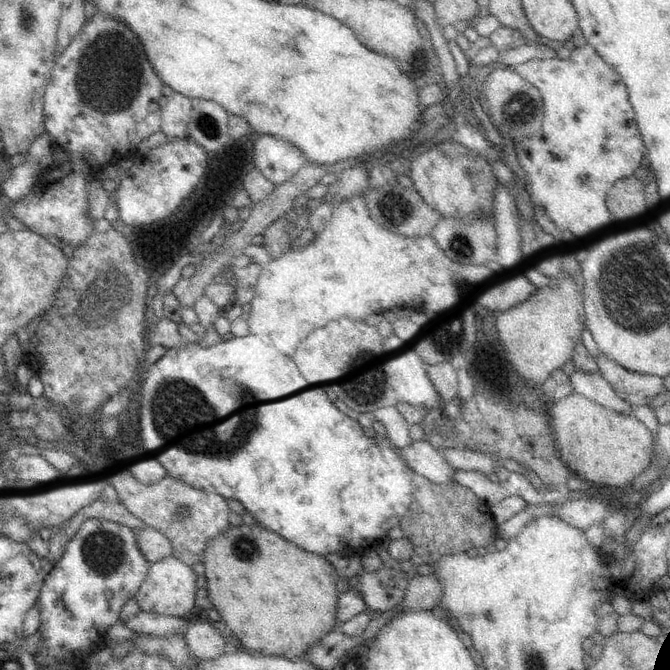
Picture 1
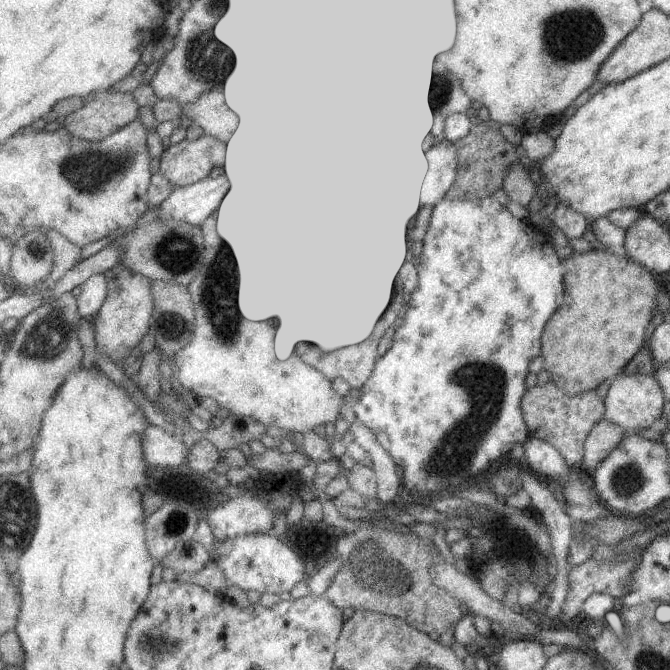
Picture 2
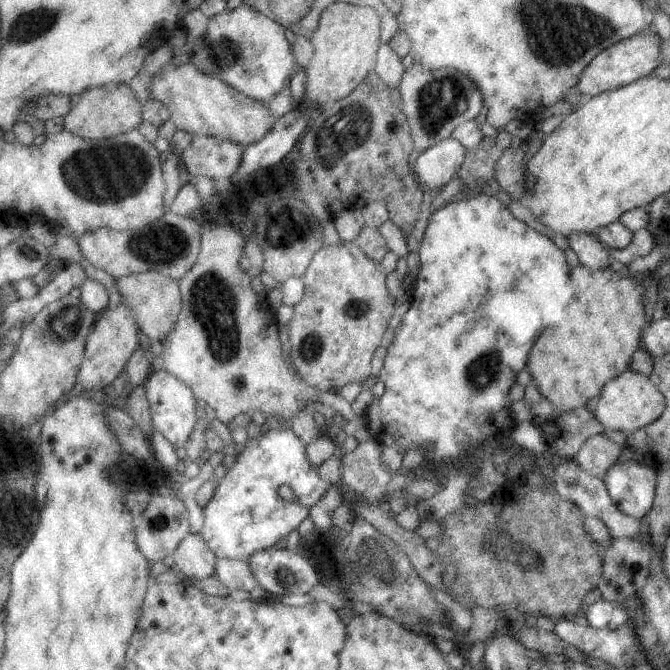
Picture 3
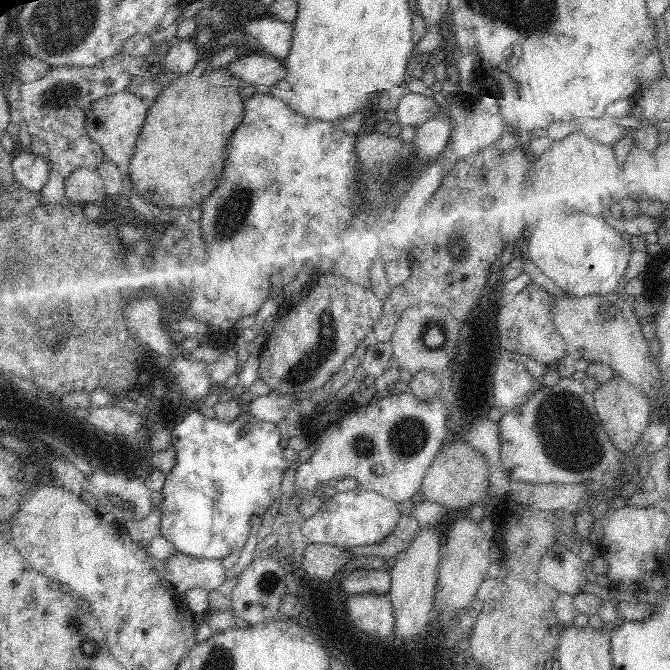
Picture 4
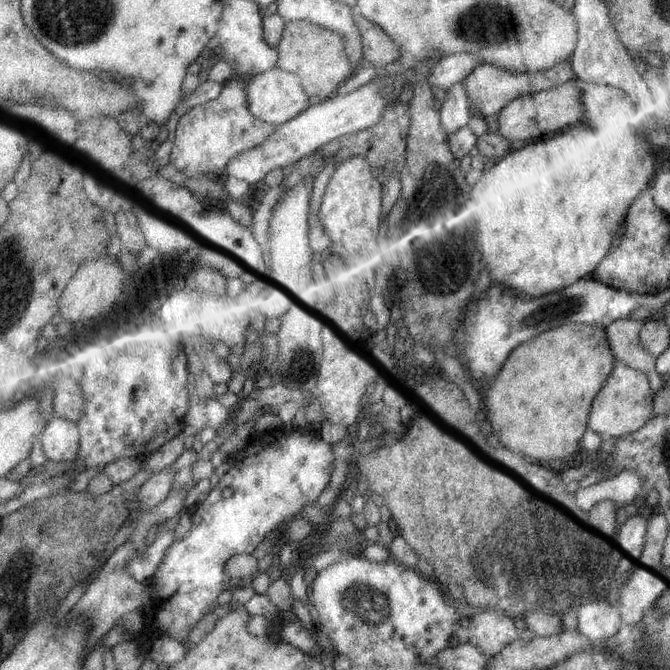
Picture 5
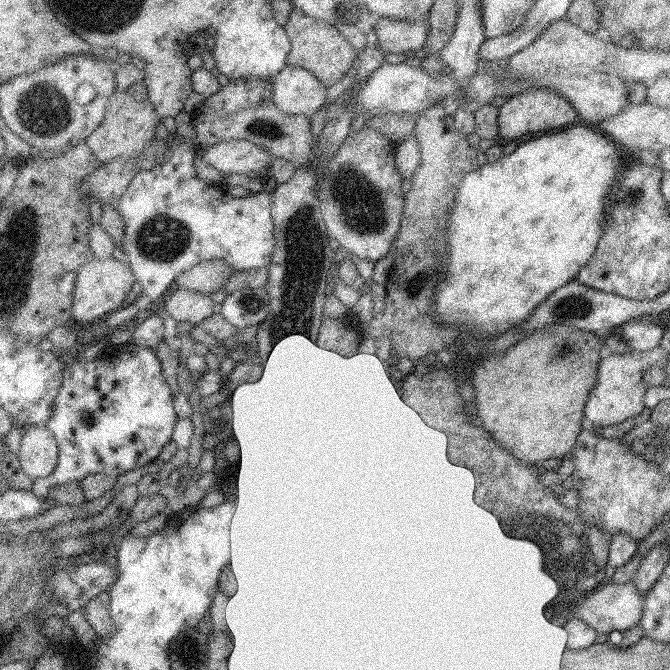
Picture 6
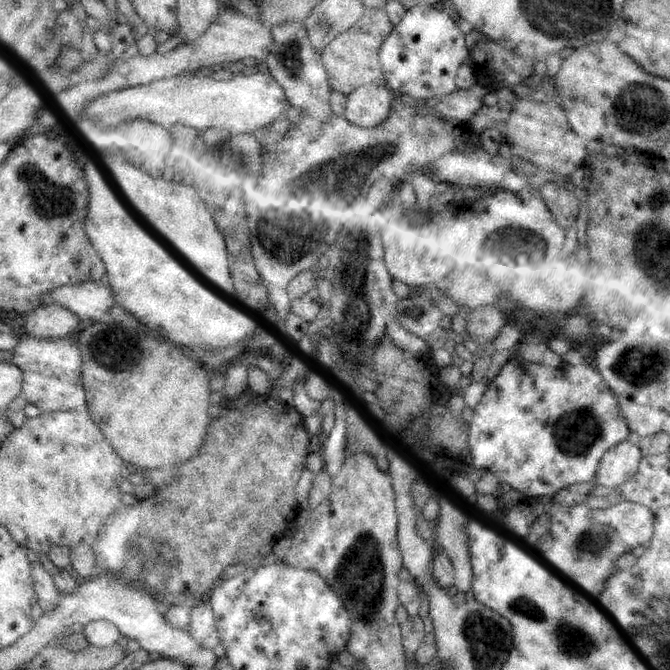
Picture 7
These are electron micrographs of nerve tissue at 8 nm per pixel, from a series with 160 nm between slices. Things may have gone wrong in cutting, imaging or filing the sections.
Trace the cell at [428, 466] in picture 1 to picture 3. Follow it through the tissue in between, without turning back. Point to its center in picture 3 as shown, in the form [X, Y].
[435, 167]

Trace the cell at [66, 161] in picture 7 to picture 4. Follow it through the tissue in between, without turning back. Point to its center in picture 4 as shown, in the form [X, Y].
[276, 38]

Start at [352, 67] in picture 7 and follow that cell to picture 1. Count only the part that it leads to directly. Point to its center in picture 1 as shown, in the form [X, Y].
[601, 446]

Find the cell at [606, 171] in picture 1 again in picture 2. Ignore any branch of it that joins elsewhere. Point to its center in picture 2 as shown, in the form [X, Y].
[39, 180]

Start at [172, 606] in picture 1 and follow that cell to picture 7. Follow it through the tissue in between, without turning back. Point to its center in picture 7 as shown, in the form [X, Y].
[52, 368]

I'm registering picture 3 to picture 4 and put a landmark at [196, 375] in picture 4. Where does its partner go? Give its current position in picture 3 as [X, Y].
[366, 456]

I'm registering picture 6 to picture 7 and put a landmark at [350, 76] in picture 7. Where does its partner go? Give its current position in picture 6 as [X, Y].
[319, 66]

